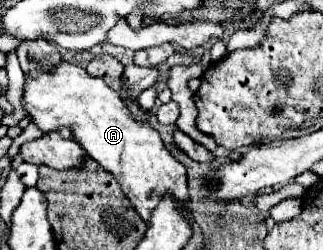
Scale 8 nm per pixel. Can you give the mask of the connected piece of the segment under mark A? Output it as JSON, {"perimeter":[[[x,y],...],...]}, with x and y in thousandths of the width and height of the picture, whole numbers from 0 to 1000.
{"perimeter":[[[186,244],[155,284],[124,284],[118,308],[74,316],[68,412],[136,532],[211,508],[248,588],[365,716],[378,764],[402,788],[452,892],[514,764],[533,764],[533,780],[576,812],[576,836],[588,844],[570,660],[526,620],[483,516],[440,500],[409,468],[378,388],[347,364],[322,316],[272,300],[248,260]]]}

